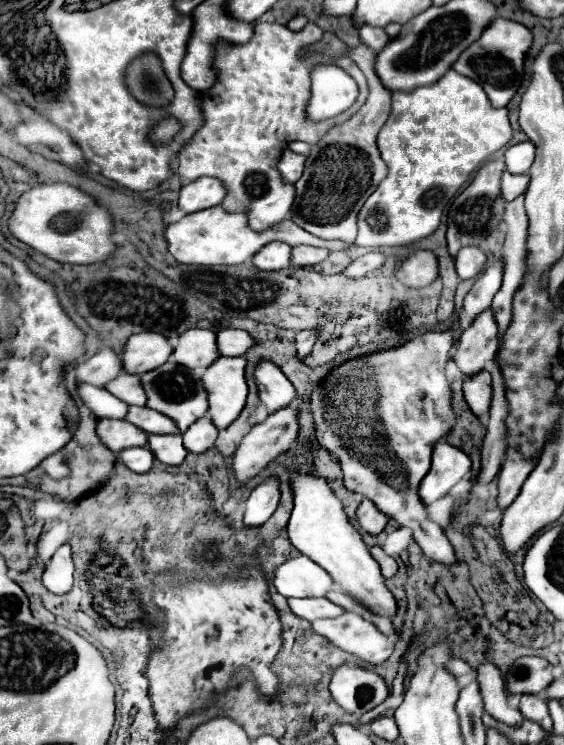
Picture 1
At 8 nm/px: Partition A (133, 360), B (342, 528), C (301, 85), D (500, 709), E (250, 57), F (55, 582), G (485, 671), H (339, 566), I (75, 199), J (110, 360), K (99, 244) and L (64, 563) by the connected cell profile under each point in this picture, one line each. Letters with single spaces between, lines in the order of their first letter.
A
B H
C E
D G
F L
I K
J

